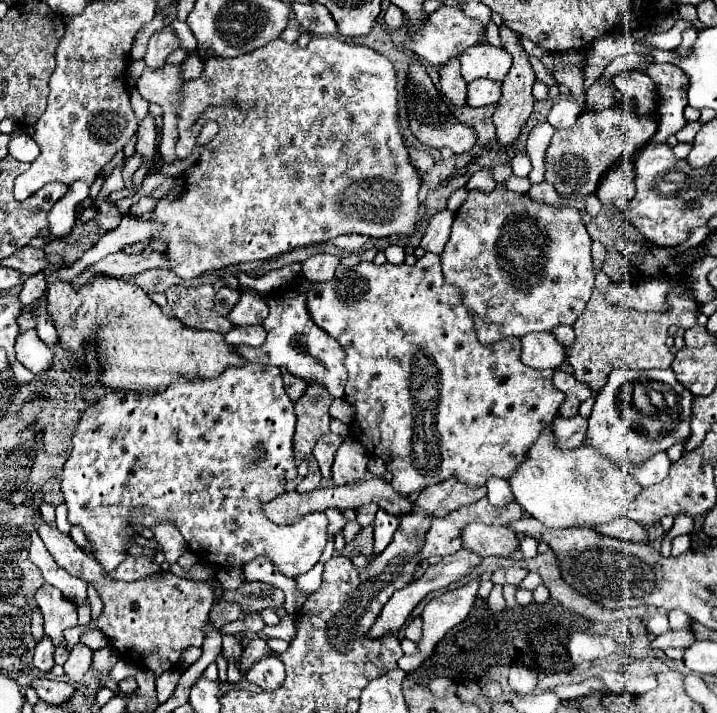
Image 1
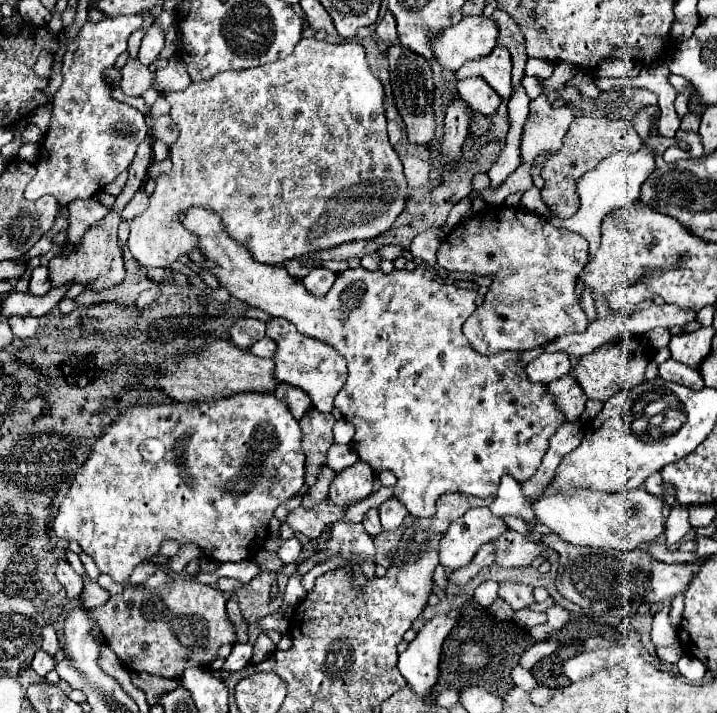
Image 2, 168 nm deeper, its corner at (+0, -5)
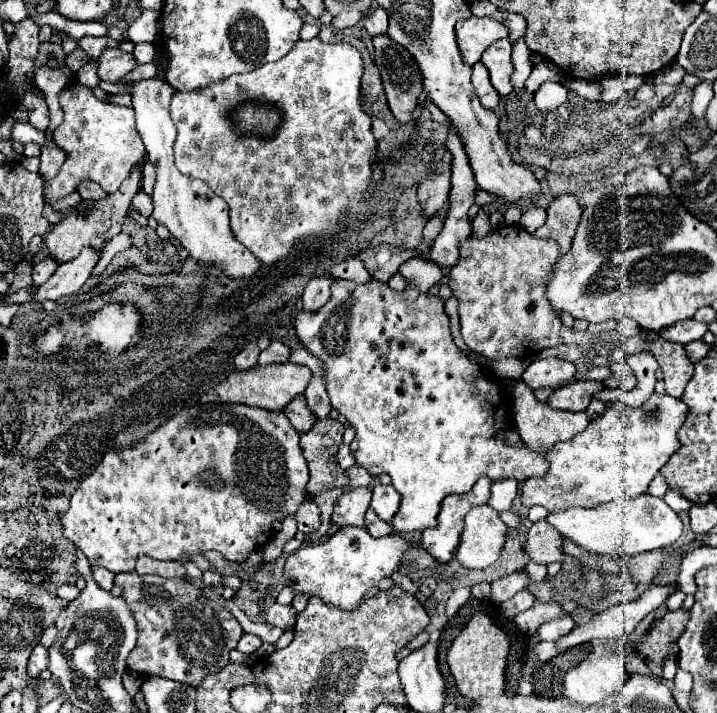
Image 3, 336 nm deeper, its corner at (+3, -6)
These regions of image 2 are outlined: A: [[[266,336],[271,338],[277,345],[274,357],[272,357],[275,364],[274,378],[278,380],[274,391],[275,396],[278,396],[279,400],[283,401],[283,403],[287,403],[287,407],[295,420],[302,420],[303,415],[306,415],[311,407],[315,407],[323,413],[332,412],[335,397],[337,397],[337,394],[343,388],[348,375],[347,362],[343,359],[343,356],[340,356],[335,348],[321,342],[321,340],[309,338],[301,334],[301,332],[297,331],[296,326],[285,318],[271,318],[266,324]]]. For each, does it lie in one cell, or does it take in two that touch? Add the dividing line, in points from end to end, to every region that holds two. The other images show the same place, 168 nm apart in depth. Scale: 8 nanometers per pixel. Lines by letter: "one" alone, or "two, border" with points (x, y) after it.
A: two, border (278, 383), (283, 381), (299, 387), (308, 396), (312, 406)

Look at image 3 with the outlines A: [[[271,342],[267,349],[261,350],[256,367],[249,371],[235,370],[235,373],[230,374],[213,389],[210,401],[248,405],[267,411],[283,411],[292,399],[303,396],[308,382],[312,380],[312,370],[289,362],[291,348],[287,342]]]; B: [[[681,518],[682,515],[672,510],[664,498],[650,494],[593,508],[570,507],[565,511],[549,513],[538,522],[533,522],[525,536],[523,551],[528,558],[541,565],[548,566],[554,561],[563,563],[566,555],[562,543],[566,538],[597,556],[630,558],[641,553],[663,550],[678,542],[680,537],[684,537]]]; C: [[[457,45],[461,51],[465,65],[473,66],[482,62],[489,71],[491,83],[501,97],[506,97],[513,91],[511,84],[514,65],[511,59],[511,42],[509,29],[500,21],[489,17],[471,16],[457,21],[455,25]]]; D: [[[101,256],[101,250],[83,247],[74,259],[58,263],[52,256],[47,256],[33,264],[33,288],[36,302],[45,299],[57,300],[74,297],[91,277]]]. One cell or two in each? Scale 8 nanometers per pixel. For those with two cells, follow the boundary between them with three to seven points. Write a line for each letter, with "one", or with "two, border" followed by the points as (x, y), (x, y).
A: two, border (289, 362), (274, 363), (259, 364)
B: two, border (546, 517), (555, 527), (565, 537)
C: two, border (508, 38), (499, 38), (492, 42), (481, 53), (481, 61)
D: two, border (59, 264), (51, 275), (34, 289)

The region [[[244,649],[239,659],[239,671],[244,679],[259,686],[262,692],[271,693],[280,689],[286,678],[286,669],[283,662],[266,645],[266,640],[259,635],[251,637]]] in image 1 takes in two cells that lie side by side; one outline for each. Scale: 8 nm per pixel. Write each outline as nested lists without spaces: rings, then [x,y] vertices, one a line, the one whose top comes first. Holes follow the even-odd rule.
[[[259,635],[251,637],[250,643],[244,646],[244,649],[241,659],[239,659],[241,666],[239,671],[241,671],[242,676],[246,676],[246,673],[251,670],[251,666],[254,663],[258,663],[265,656],[272,656],[274,654],[269,646],[266,645],[266,640],[260,638]]]
[[[273,654],[254,663],[244,679],[259,686],[262,692],[271,693],[281,688],[286,678],[285,674],[286,669],[283,662]]]

